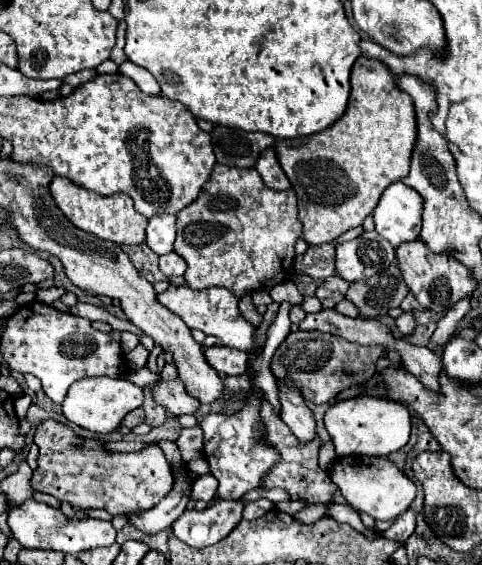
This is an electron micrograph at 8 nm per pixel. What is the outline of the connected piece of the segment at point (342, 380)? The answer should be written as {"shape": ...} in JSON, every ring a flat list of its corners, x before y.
{"shape":[[303,332,289,334,271,358,271,372,277,382,301,390,301,396,313,404,325,404,333,400,341,390,373,378,375,360,383,354,381,346,361,346,347,342,339,336,325,332]]}

